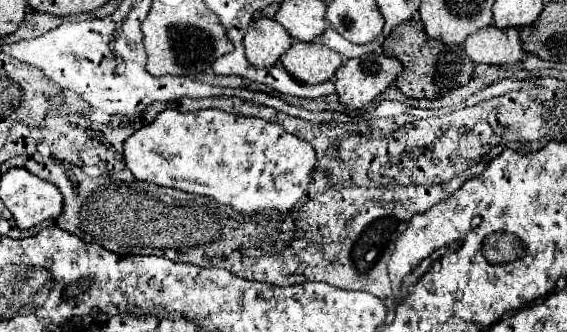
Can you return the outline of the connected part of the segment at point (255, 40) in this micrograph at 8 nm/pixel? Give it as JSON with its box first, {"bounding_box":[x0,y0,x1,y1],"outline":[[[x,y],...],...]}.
{"bounding_box":[244,19,292,67],"outline":[[[256,19],[244,35],[246,59],[256,67],[274,65],[284,51],[288,51],[292,39],[288,31],[274,19]]]}

